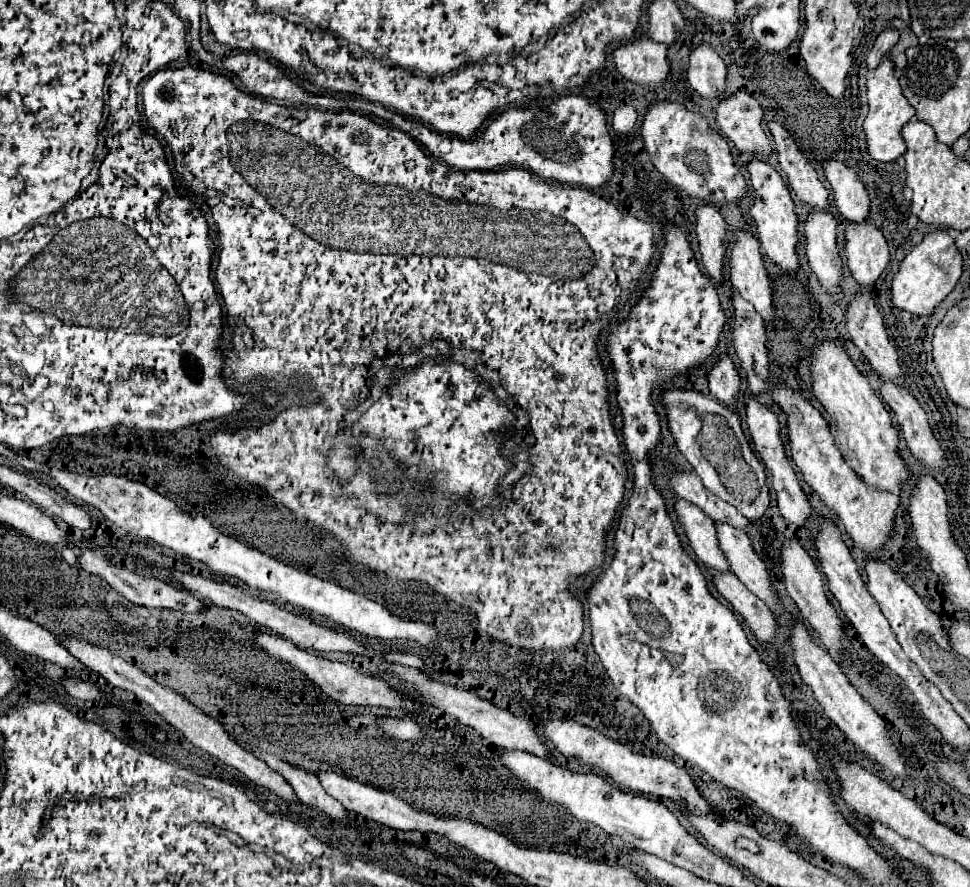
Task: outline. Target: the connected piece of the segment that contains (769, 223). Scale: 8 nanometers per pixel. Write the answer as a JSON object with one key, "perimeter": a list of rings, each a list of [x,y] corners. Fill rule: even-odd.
{"perimeter":[[[752,160],[748,164],[750,172],[750,192],[752,192],[752,204],[750,204],[750,214],[756,222],[756,232],[762,244],[762,250],[786,272],[792,272],[798,268],[798,254],[796,254],[796,244],[798,244],[798,218],[794,212],[794,202],[790,198],[790,192],[780,178],[780,174],[764,160]]]}

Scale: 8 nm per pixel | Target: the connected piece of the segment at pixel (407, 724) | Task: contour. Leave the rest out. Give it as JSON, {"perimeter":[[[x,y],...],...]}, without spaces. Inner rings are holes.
{"perimeter":[[[380,718],[380,728],[400,740],[418,740],[422,738],[422,728],[412,718]]]}

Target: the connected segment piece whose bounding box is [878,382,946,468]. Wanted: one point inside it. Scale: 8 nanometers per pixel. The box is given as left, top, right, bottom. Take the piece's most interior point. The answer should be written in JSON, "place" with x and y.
{"place":[912,420]}

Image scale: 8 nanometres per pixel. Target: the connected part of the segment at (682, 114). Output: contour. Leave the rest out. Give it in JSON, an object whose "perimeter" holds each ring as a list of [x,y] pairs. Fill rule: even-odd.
{"perimeter":[[[654,102],[648,106],[640,126],[644,146],[656,170],[668,178],[670,184],[686,190],[702,202],[738,202],[746,194],[746,182],[734,164],[726,138],[710,128],[700,112],[690,112],[678,102]]]}

